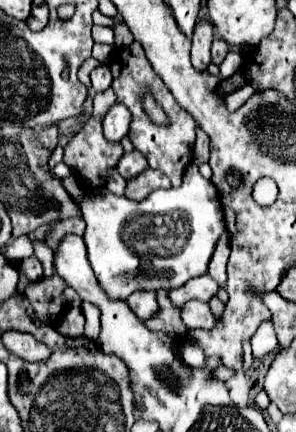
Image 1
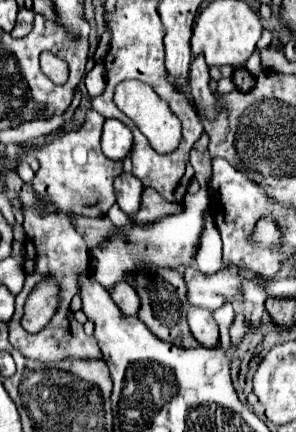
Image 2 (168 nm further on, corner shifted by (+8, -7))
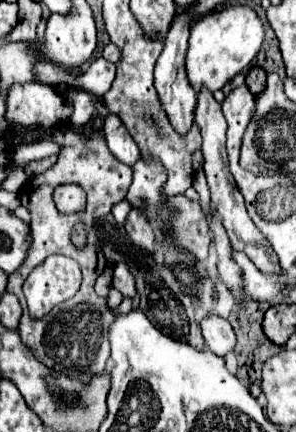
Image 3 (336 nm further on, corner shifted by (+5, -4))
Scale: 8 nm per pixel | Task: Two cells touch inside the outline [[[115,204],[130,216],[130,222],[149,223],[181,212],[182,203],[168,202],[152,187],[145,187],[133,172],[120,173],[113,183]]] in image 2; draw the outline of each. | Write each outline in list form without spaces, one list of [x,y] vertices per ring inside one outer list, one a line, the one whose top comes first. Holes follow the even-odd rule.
[[[133,172],[120,173],[113,183],[115,191],[115,204],[131,216],[138,211],[141,202],[141,193],[145,186],[142,181],[133,174]]]
[[[145,187],[137,212],[130,216],[130,222],[149,223],[169,214],[181,212],[182,203],[168,202],[152,187]]]

